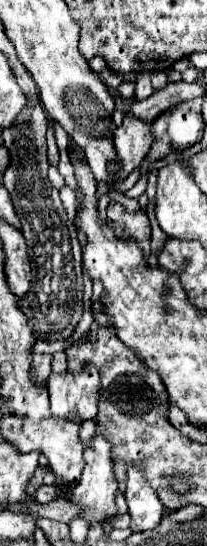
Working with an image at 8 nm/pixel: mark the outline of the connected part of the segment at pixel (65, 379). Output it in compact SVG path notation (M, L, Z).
M86 366L86 370L80 374L52 374L46 386L54 418L66 420L72 414L78 414L80 420L96 418L100 376L94 366Z

